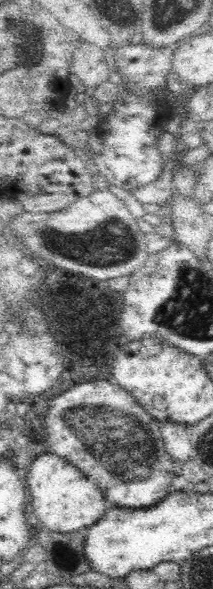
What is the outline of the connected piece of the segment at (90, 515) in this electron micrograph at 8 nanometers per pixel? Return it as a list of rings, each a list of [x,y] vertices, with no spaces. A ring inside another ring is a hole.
[[[46,452],[33,459],[29,467],[30,469],[26,469],[28,471],[26,481],[30,503],[34,505],[34,513],[40,519],[40,523],[50,531],[59,533],[80,531],[82,527],[90,527],[104,515],[106,499],[102,491],[68,460]]]

